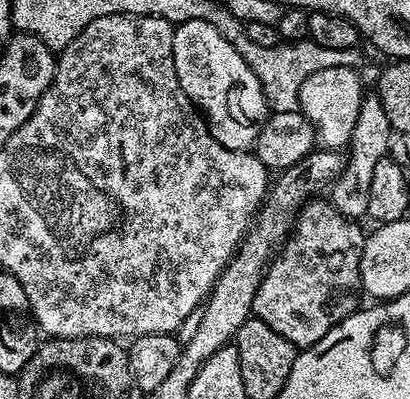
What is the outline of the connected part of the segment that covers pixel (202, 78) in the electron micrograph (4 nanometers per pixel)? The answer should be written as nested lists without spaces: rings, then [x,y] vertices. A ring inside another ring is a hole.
[[[183,21],[173,31],[173,58],[179,87],[203,114],[212,137],[228,149],[252,150],[271,110],[255,71],[243,63],[243,55],[211,23]]]

